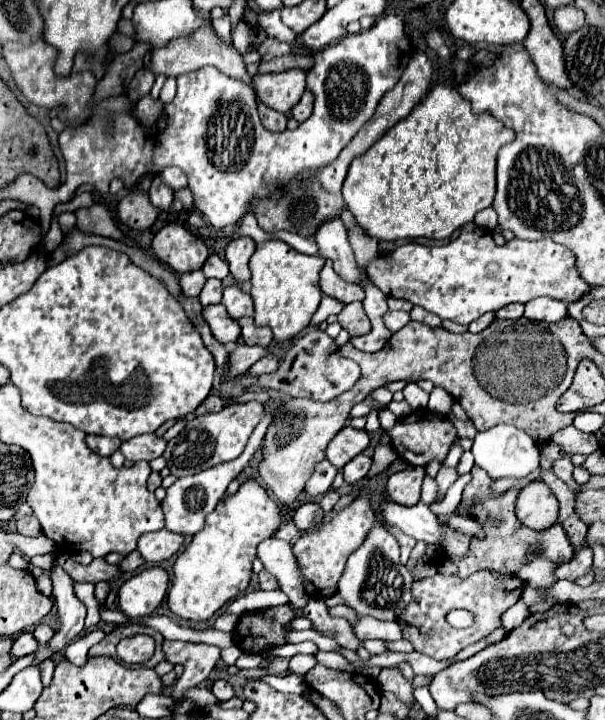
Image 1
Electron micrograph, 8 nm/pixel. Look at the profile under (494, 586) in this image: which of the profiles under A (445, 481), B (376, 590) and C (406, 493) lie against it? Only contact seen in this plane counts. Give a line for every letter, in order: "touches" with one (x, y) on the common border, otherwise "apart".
A: apart
B: touches (409, 601)
C: apart

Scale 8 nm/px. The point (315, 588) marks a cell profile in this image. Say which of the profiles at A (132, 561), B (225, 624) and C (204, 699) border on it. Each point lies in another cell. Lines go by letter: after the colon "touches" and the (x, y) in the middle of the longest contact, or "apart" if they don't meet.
A: apart
B: apart
C: apart

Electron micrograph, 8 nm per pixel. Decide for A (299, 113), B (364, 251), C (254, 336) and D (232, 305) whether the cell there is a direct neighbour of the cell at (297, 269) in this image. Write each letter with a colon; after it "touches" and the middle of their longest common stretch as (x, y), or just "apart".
A: apart
B: apart
C: touches (264, 326)
D: touches (253, 304)

